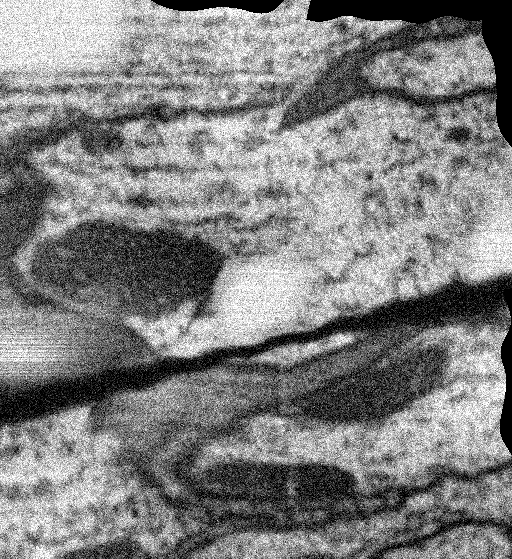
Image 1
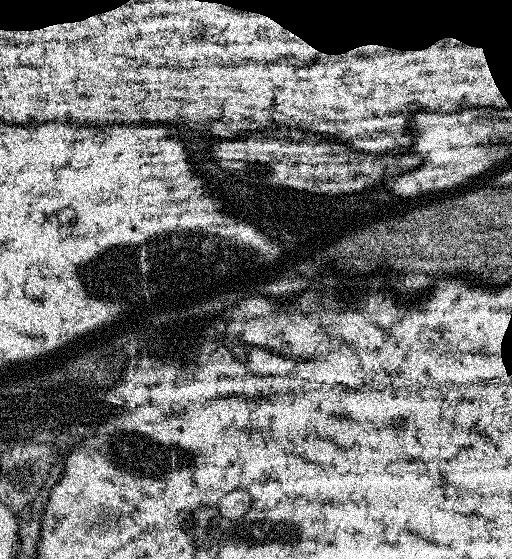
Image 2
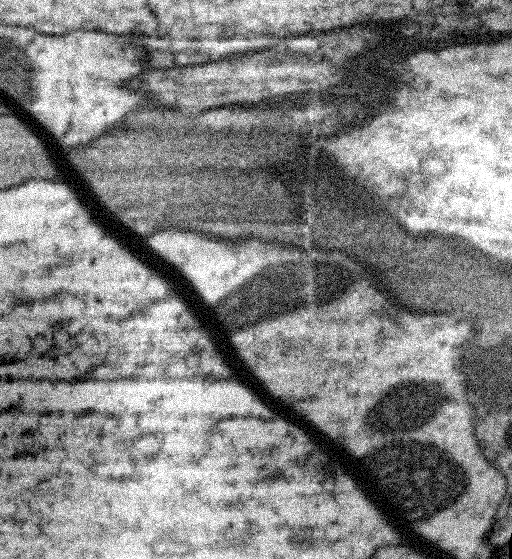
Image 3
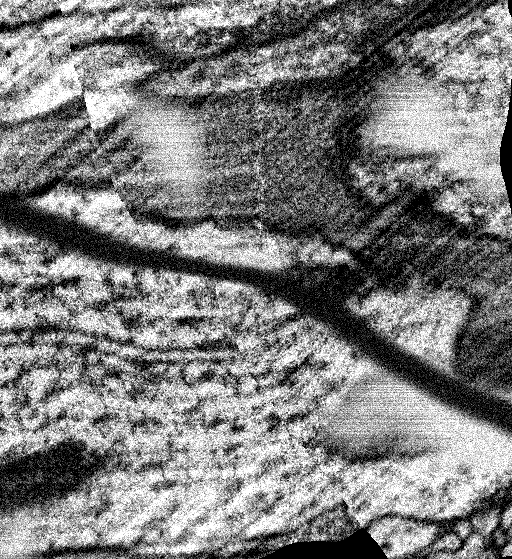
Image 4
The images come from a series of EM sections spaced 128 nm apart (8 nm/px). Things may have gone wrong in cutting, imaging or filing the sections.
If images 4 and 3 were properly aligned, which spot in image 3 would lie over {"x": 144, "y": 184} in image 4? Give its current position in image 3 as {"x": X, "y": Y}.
{"x": 195, "y": 172}

